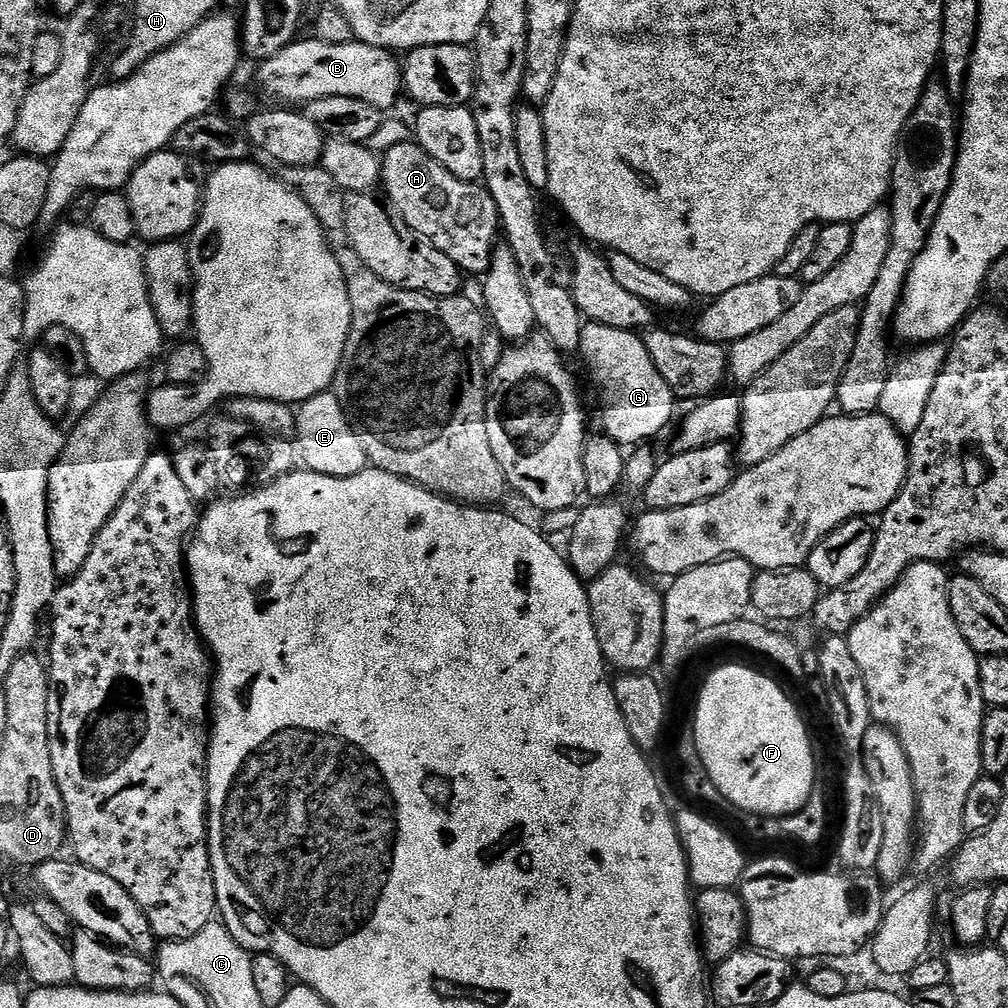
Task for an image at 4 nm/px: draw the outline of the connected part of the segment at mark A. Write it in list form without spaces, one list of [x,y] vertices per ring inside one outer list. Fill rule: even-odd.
[[[415,142],[391,145],[383,153],[380,166],[383,195],[421,241],[433,244],[446,258],[460,267],[461,273],[487,272],[492,250],[501,235],[498,206],[483,183],[454,178]]]

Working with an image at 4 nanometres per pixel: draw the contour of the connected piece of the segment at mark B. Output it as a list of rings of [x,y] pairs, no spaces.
[[[297,38],[288,44],[278,54],[274,54],[269,60],[259,61],[260,88],[268,96],[273,96],[273,101],[283,102],[288,106],[303,106],[318,98],[330,98],[341,96],[342,98],[358,98],[362,102],[370,102],[370,106],[381,110],[387,110],[399,96],[402,96],[404,87],[404,73],[401,61],[395,60],[393,53],[387,48],[379,48],[373,44],[362,44],[353,38],[349,44],[342,46],[330,46],[330,42],[322,42],[315,38]]]

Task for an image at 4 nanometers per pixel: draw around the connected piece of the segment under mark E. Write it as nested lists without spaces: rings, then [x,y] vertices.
[[[335,391],[319,392],[314,398],[310,398],[299,405],[295,409],[295,413],[296,432],[294,440],[300,443],[300,454],[298,453],[298,456],[300,460],[301,458],[304,459],[305,464],[303,465],[309,471],[332,477],[353,477],[354,474],[362,473],[369,467],[368,452],[364,449],[363,442],[360,441],[361,433],[357,431],[348,413],[344,411]]]

